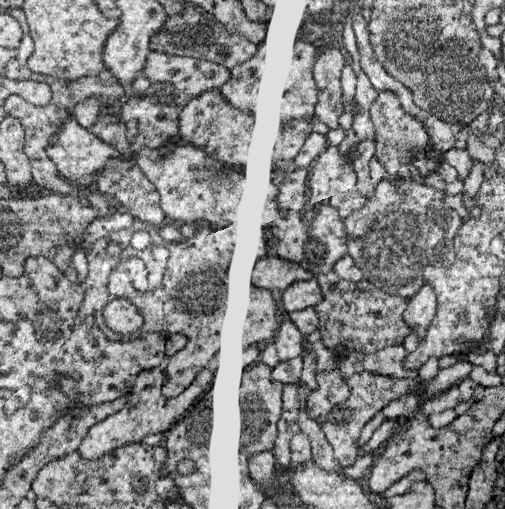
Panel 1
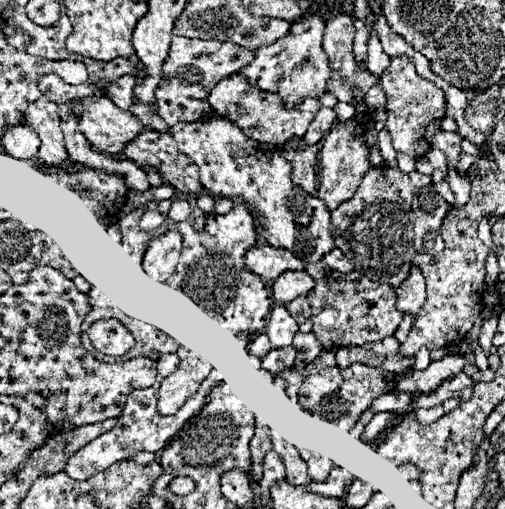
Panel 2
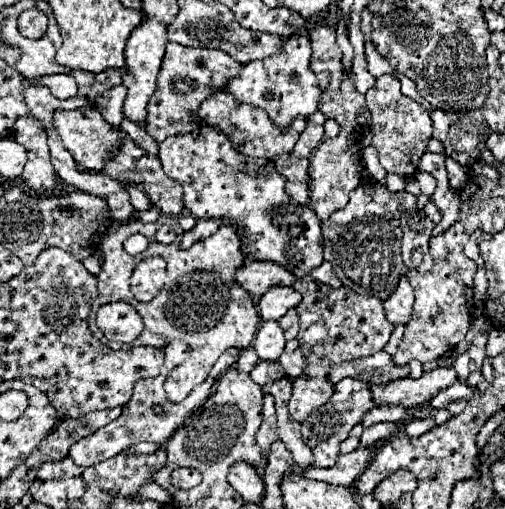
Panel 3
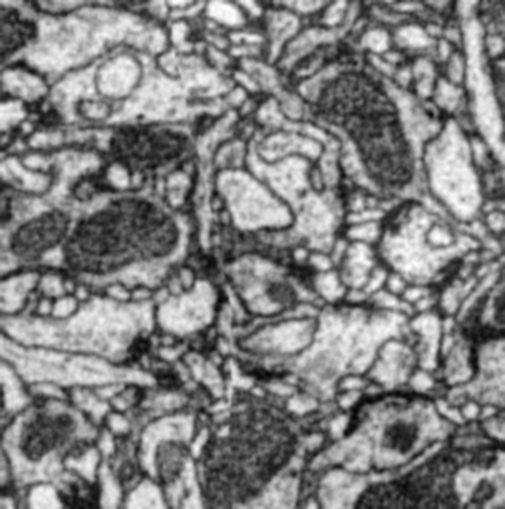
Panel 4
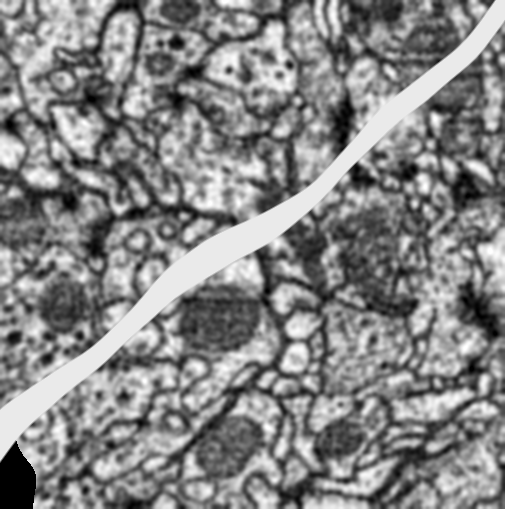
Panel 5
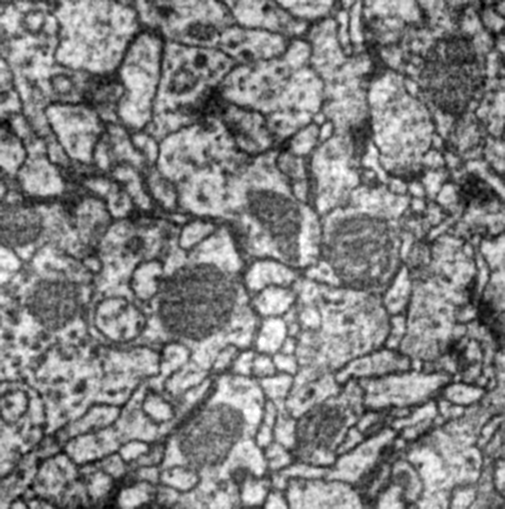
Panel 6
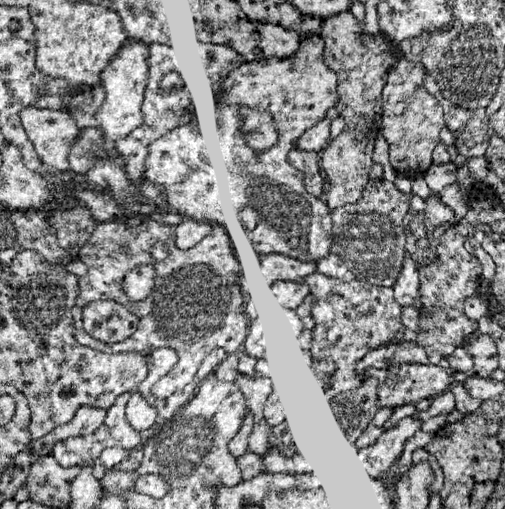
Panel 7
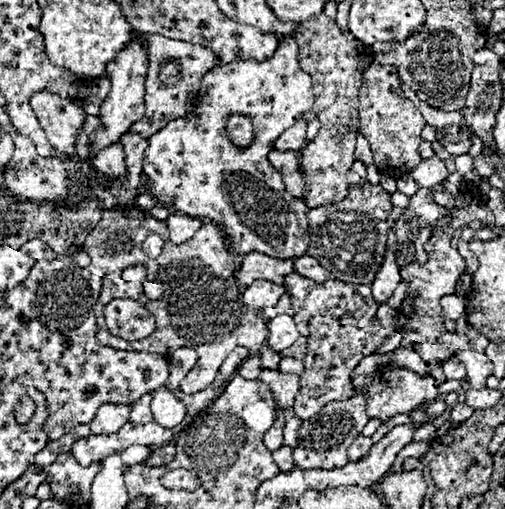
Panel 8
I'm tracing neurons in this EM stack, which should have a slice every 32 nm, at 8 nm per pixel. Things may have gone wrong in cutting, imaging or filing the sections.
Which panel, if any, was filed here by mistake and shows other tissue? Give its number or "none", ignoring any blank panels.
4

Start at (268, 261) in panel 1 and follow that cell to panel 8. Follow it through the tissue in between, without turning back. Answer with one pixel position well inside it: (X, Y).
(256, 266)

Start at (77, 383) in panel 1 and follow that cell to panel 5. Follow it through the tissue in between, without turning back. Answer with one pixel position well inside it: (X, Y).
(41, 330)

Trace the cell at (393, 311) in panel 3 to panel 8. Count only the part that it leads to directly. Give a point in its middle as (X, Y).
(389, 278)

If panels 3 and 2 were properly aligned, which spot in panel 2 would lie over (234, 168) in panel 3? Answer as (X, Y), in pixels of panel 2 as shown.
(245, 151)

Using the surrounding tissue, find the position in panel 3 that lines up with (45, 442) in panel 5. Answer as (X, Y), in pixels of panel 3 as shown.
(22, 423)

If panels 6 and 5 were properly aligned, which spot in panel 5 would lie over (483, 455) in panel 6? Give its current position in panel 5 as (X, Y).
(504, 472)

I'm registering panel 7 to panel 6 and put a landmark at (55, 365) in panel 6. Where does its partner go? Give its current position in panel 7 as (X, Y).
(43, 369)

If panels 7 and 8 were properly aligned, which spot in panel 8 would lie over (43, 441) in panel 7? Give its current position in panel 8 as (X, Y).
(63, 440)

